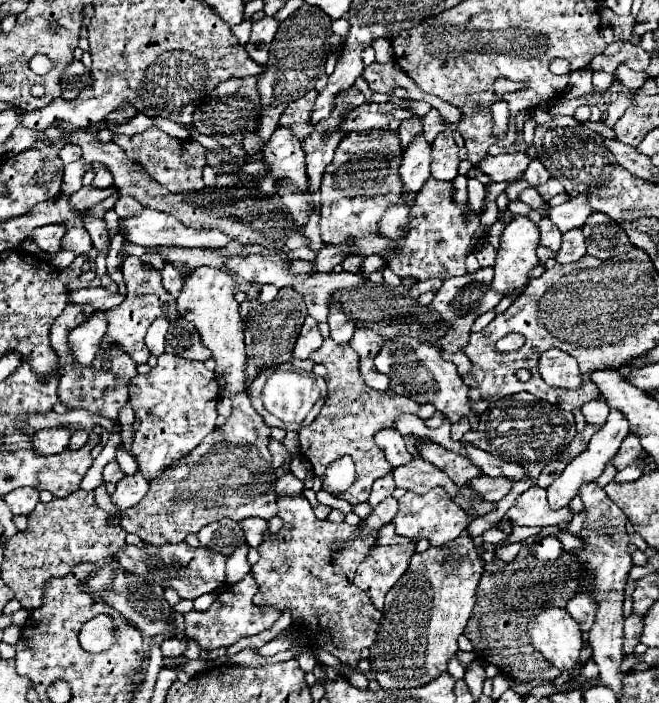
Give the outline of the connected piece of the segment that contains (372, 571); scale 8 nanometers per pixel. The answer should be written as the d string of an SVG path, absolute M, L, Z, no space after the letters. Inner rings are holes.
M385 523L379 529L379 537L377 537L377 545L373 545L373 549L369 551L369 555L361 561L357 575L355 575L355 585L359 585L359 589L363 589L369 599L375 603L375 607L381 611L383 609L383 599L387 595L387 591L403 577L403 573L409 569L409 561L415 553L415 541L409 537L401 537L395 533L395 525L393 523Z

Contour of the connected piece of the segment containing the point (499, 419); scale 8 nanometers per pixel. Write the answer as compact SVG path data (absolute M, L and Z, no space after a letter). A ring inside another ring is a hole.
M519 393L517 397L519 399L501 399L501 401L491 403L489 409L479 415L479 429L463 435L463 441L475 443L475 447L489 451L491 455L503 457L505 461L513 461L513 463L525 467L527 475L529 475L529 479L525 479L523 483L513 485L511 491L497 502L495 511L484 517L476 518L468 525L467 531L472 538L480 536L504 519L516 499L531 485L535 485L543 467L549 465L551 461L555 461L555 457L559 457L559 453L563 453L563 449L573 441L573 435L575 435L573 413L567 413L567 411L559 409L557 405L549 405L547 401L543 401L531 393Z

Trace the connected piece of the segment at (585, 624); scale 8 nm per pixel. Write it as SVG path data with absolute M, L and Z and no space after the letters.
M577 593L571 603L567 603L567 611L571 617L581 625L581 631L589 631L593 627L595 615L597 615L597 603L589 593Z

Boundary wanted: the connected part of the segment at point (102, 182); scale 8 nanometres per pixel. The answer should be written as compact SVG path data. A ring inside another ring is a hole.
M99 169L95 173L95 179L91 183L93 187L99 187L99 189L105 189L105 187L111 187L113 185L113 175L107 171L107 169Z

